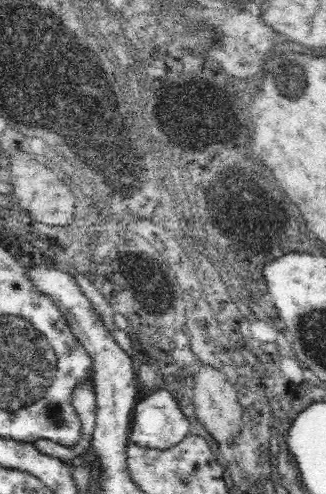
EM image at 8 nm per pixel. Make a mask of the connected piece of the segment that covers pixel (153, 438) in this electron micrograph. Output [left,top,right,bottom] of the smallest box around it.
[128,389,191,450]

